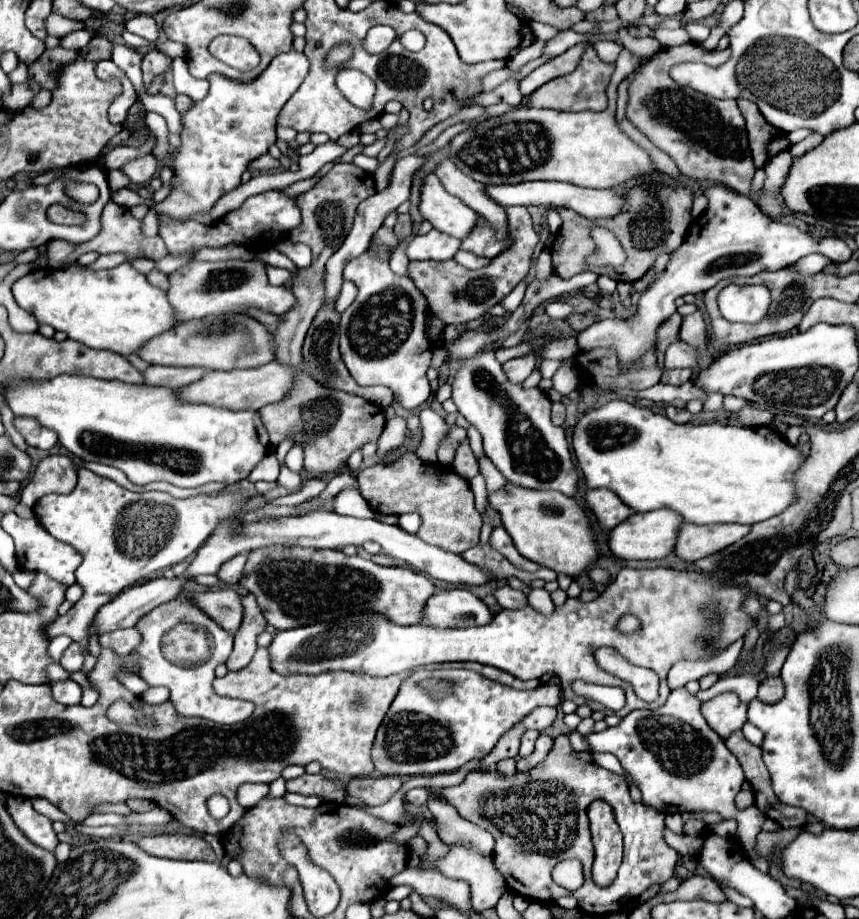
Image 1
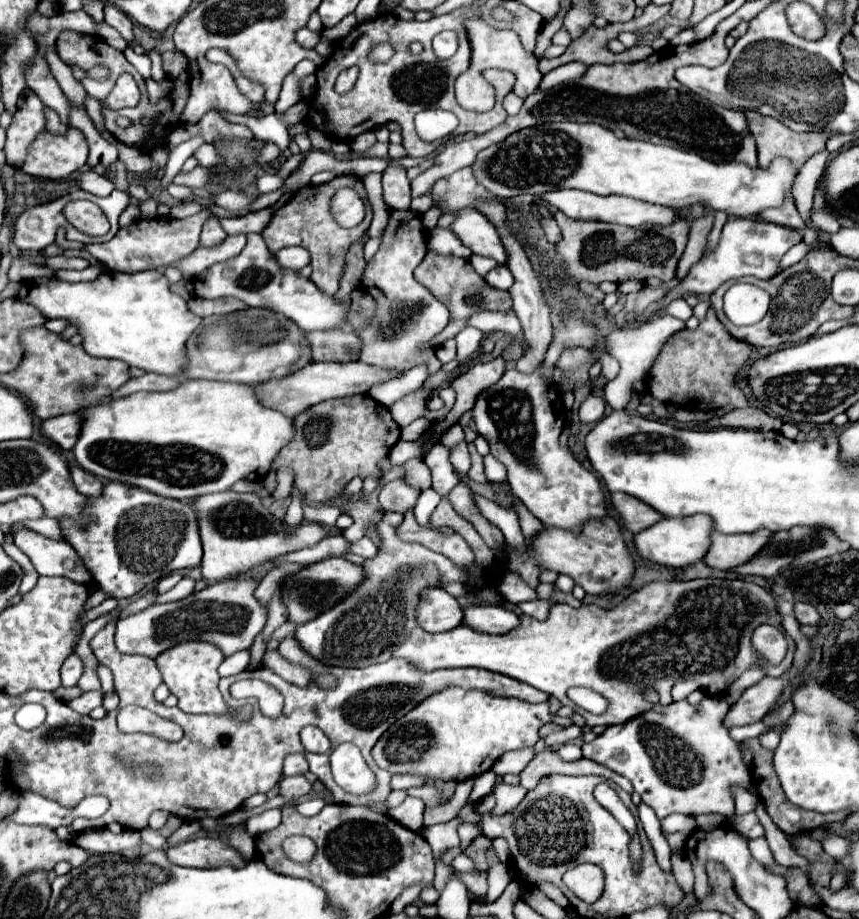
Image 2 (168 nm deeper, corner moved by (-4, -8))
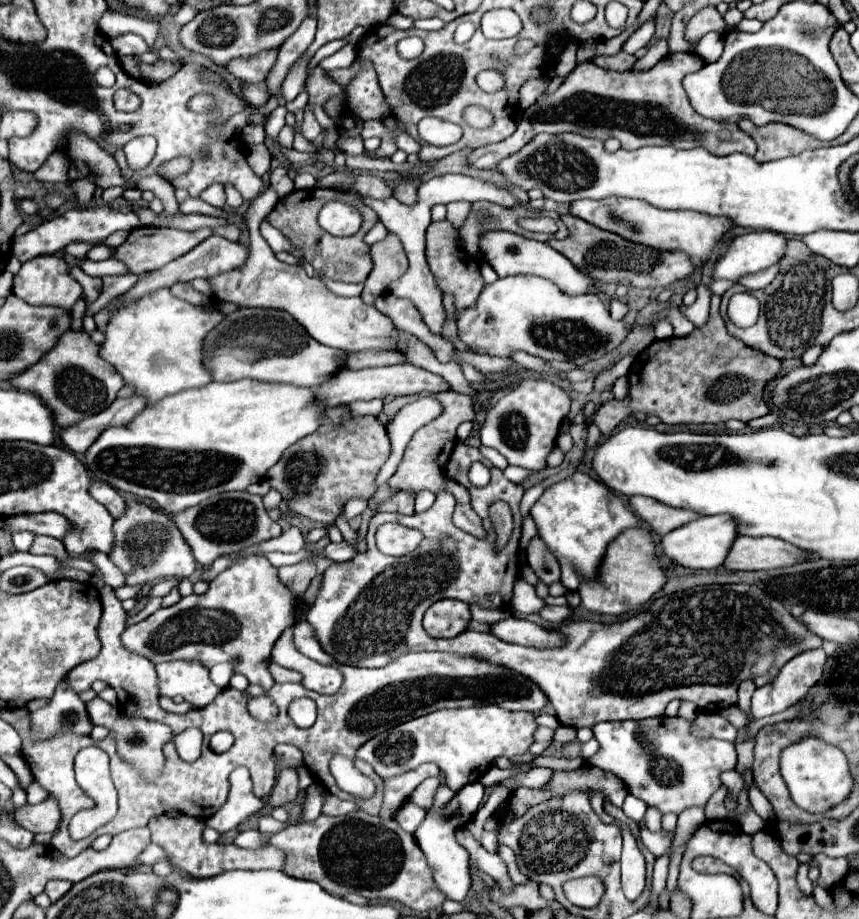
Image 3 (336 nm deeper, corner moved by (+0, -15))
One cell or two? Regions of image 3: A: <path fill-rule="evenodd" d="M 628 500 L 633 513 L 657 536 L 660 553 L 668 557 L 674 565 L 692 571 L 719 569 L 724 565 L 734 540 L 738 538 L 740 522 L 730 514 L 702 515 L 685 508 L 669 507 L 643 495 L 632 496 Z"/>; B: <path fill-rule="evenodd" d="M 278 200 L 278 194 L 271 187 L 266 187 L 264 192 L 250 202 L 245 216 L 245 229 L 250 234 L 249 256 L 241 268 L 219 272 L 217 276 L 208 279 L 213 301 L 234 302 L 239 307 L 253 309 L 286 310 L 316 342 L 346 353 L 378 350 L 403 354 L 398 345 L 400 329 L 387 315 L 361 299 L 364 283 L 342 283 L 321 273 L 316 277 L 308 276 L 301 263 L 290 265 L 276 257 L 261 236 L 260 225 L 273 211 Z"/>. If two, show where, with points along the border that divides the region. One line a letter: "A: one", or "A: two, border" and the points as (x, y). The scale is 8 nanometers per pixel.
A: two, border (701, 516), (683, 525), (674, 527), (658, 538)
B: two, border (317, 275), (335, 293), (344, 296), (360, 297)

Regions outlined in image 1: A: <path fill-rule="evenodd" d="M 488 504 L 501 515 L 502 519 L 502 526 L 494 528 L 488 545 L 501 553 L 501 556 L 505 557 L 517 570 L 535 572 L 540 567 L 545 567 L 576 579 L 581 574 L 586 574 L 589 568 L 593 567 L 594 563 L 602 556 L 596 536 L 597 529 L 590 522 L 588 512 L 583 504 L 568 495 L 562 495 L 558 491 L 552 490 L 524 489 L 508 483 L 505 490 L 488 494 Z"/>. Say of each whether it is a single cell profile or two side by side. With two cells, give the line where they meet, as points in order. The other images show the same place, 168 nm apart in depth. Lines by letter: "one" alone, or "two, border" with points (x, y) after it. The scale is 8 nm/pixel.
A: two, border (503, 526), (514, 546), (523, 555), (540, 566)

